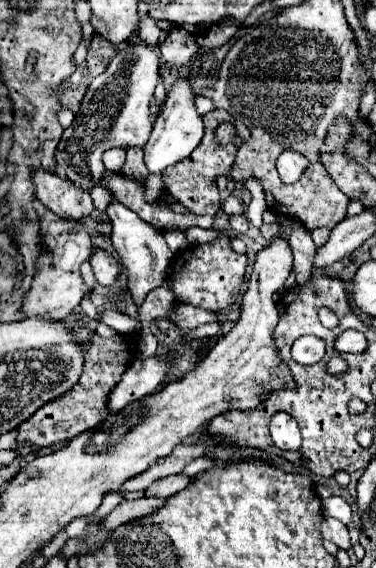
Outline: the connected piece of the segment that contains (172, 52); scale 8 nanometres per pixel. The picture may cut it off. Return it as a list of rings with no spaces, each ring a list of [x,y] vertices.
[[[172,28],[166,36],[166,40],[158,46],[160,56],[166,64],[170,64],[172,68],[182,68],[184,64],[188,64],[192,60],[192,56],[198,50],[196,44],[196,36],[188,34],[184,28]]]

